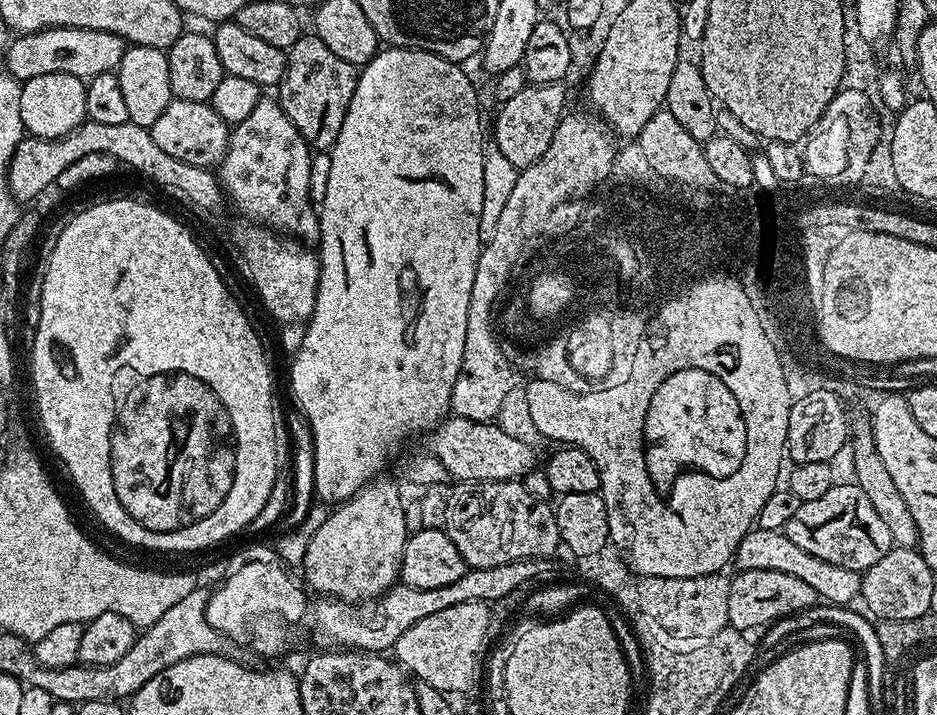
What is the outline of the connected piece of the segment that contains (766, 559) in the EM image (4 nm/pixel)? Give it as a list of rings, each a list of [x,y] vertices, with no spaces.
[[[753,527],[742,538],[742,542],[736,548],[734,557],[735,567],[739,571],[746,570],[778,570],[782,574],[791,574],[794,578],[801,579],[808,586],[814,586],[817,597],[821,601],[829,600],[832,606],[848,606],[852,599],[861,595],[861,573],[850,570],[846,566],[834,566],[834,562],[824,562],[822,558],[816,558],[814,554],[808,554],[806,550],[795,542],[790,542],[782,530],[762,530]]]

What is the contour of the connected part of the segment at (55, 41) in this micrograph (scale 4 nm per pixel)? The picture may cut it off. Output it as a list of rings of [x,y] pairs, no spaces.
[[[43,28],[17,35],[2,56],[3,67],[21,82],[38,78],[38,74],[74,74],[85,82],[103,72],[115,72],[126,47],[124,37],[106,30],[89,28]]]

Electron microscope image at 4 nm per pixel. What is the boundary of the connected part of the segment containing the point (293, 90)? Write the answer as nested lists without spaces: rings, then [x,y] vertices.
[[[301,34],[298,42],[287,49],[286,55],[286,70],[278,85],[282,110],[309,148],[331,149],[338,138],[338,130],[342,130],[350,98],[356,89],[357,69],[350,62],[338,58],[338,54],[334,54],[334,50],[314,34]]]

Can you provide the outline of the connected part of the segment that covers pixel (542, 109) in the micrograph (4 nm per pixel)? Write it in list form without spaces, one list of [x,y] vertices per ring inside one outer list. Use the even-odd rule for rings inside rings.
[[[563,83],[528,84],[514,98],[503,101],[496,112],[496,125],[490,128],[490,136],[494,146],[502,152],[503,157],[515,168],[522,169],[538,162],[542,154],[546,154],[546,146],[554,138],[554,130],[560,125],[561,116],[565,115]]]

